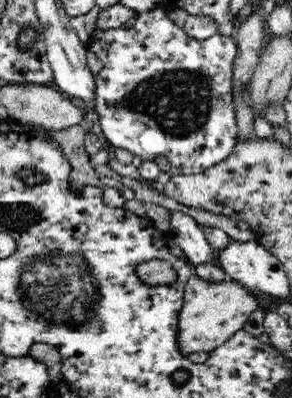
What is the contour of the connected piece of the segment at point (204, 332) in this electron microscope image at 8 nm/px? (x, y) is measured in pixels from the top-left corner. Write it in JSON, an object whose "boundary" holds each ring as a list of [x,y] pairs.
{"boundary":[[[193,272],[186,283],[182,310],[179,314],[178,350],[182,350],[186,356],[196,352],[210,354],[235,332],[244,329],[247,319],[256,310],[261,310],[261,307],[251,289],[234,280],[206,282]]]}

